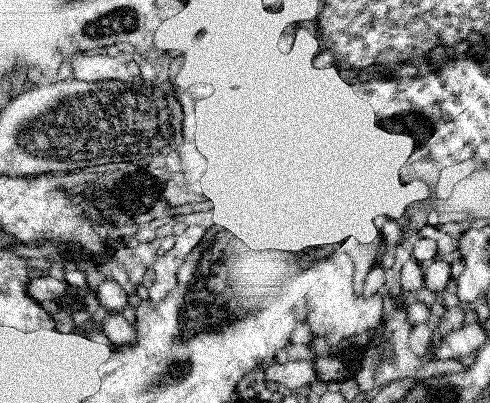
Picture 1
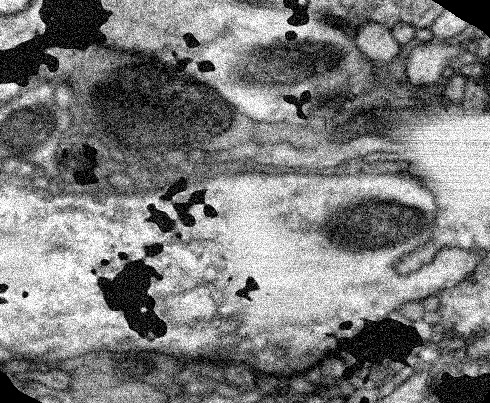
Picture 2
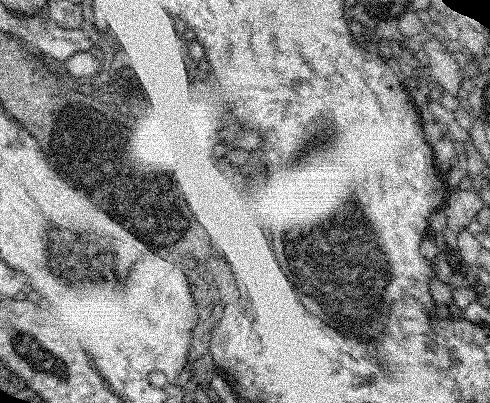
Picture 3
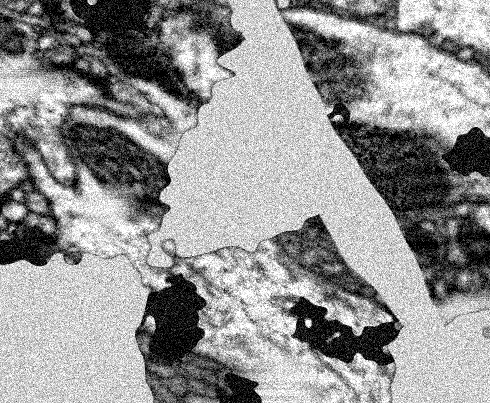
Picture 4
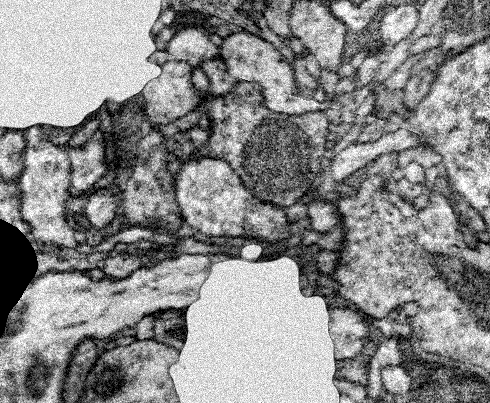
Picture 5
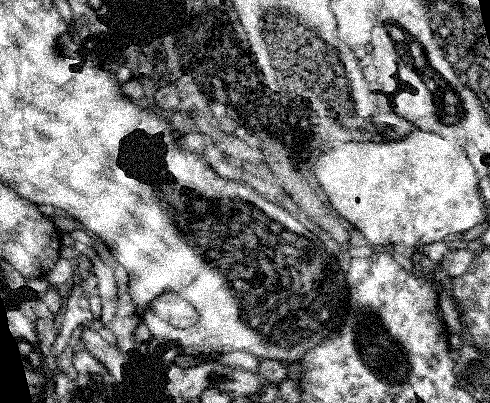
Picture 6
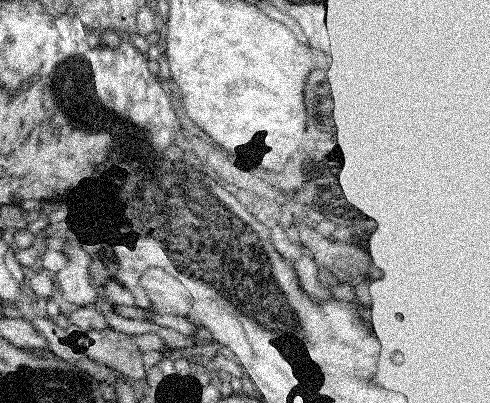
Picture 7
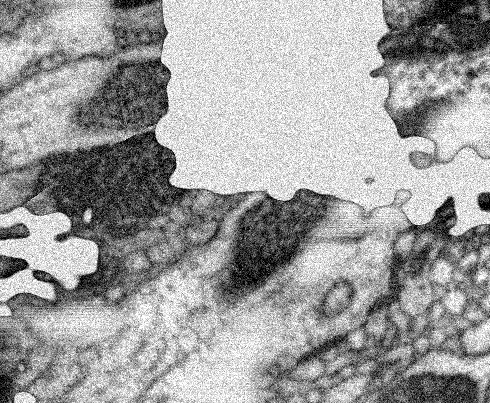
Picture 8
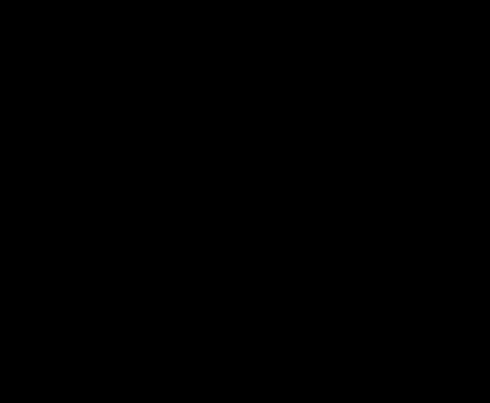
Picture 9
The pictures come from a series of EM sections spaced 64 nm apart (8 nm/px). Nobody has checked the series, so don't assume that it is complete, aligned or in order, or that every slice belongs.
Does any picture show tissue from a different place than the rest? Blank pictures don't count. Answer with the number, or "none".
5

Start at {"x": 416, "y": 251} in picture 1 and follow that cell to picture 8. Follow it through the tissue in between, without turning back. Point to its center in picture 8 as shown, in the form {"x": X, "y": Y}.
{"x": 441, "y": 273}

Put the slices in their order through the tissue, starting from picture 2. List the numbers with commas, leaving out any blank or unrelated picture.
2, 4, 3, 8, 6, 7, 1

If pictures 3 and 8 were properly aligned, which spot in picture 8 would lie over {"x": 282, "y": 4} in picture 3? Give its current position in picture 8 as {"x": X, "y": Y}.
{"x": 158, "y": 380}

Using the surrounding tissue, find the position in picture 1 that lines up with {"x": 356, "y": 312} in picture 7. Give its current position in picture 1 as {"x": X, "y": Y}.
{"x": 130, "y": 308}

